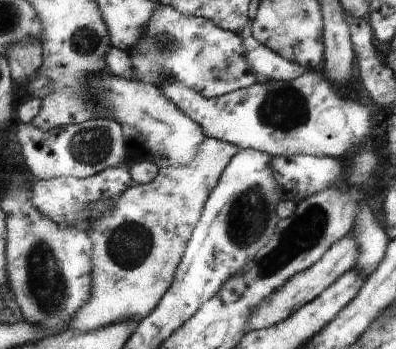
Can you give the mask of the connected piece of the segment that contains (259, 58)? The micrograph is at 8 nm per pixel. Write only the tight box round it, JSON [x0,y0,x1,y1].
[237,19,310,81]

